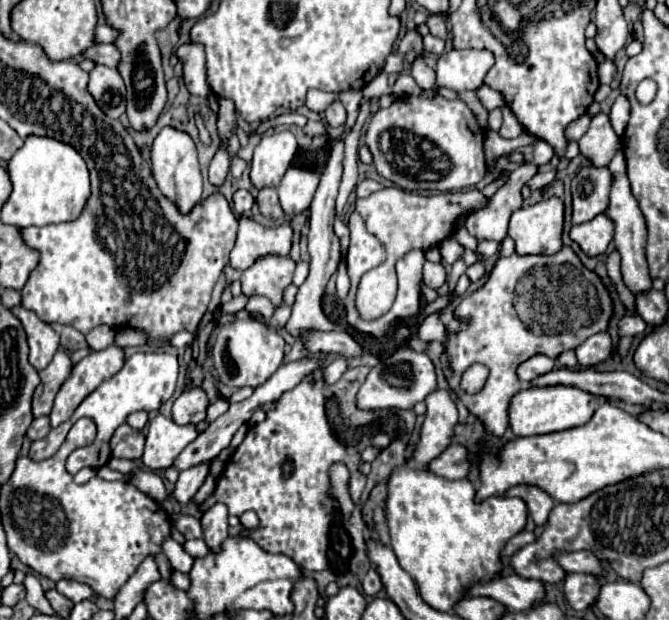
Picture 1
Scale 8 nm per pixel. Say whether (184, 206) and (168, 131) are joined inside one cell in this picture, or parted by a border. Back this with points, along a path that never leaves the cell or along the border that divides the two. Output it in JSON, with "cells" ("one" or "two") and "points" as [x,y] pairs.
{"cells":"one","points":[[184,194],[188,157]]}

